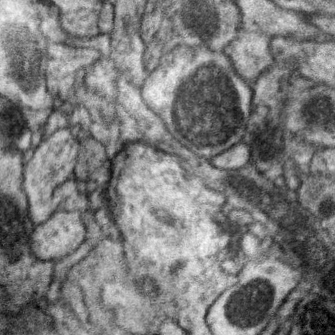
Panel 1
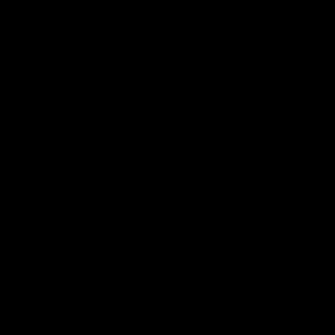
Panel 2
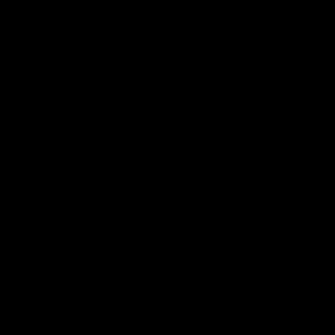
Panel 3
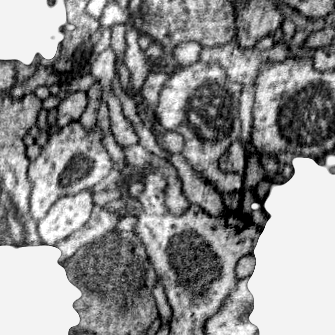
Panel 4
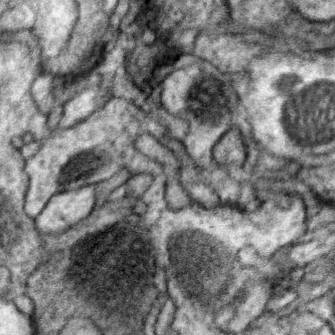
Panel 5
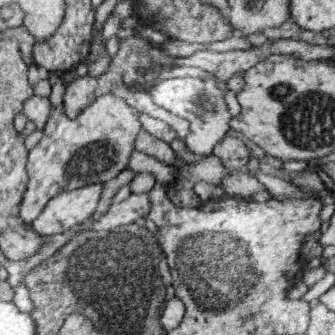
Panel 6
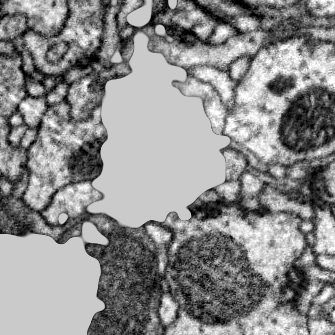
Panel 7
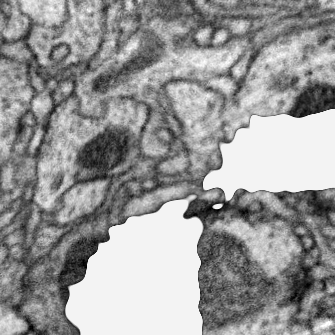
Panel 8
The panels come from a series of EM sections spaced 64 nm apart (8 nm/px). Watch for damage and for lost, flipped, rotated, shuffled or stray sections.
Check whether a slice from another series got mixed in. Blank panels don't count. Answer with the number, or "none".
none

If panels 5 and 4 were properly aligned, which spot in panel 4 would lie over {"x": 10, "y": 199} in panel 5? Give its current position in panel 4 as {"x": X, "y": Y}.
{"x": 15, "y": 203}

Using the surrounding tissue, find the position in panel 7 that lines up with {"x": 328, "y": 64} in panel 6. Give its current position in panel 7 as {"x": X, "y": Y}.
{"x": 330, "y": 54}

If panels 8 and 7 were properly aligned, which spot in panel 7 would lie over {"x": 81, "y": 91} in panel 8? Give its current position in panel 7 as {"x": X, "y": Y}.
{"x": 77, "y": 92}

